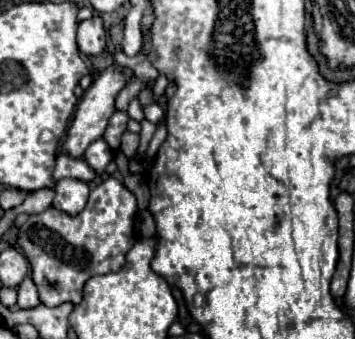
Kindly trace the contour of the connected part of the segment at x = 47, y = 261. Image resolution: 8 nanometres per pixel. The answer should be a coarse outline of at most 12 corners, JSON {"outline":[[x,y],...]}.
{"outline":[[106,178],[78,216],[28,216],[16,242],[42,304],[122,270],[136,196]]}

